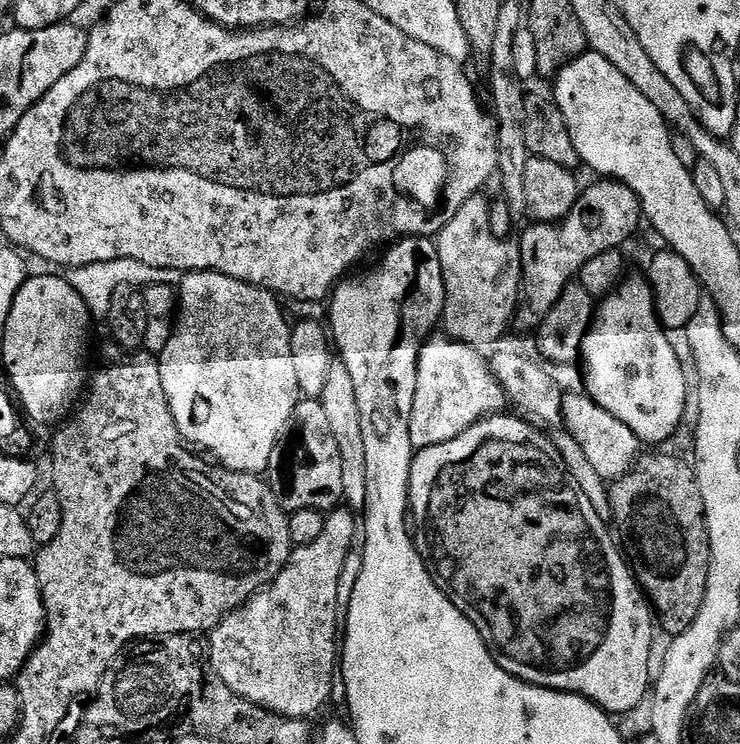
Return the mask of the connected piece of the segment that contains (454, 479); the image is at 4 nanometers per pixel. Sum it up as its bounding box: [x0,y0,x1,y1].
[408,414,654,714]

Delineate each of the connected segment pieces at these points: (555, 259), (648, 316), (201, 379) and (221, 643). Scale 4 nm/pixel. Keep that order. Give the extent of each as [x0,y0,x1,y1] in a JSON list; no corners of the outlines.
[[514,178,642,332],[582,275,688,444],[158,272,302,474],[206,506,358,720]]

